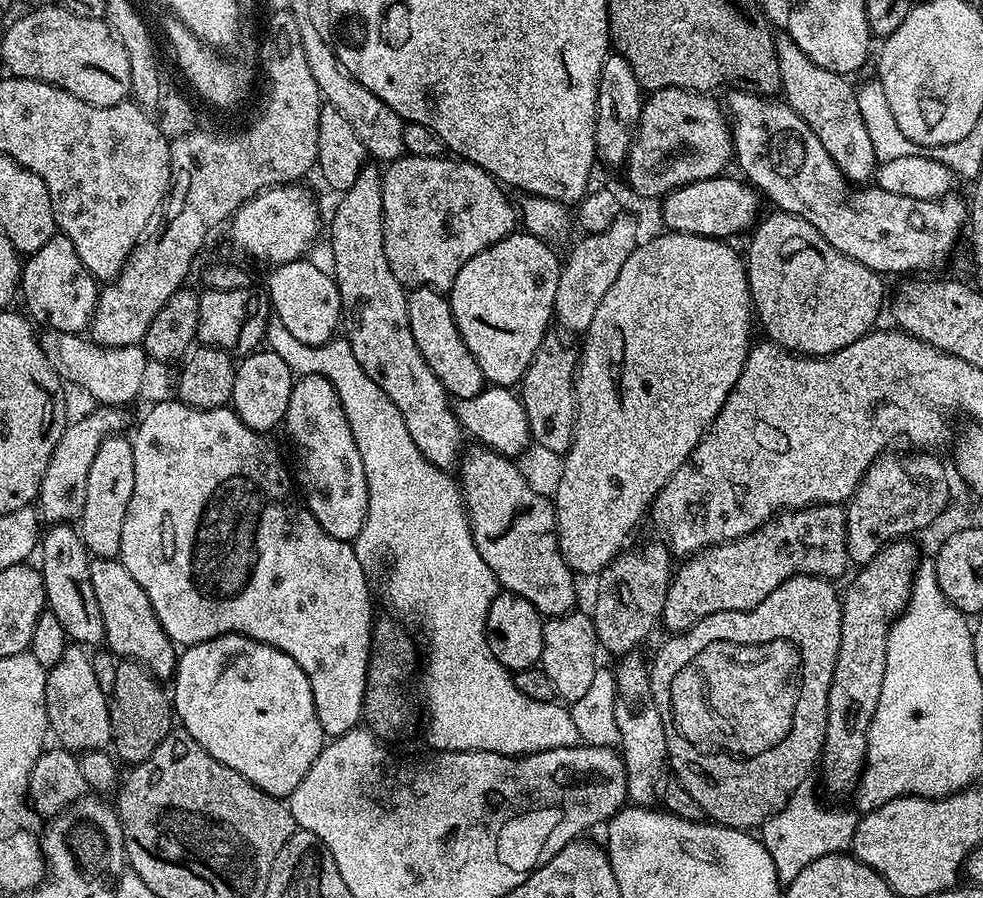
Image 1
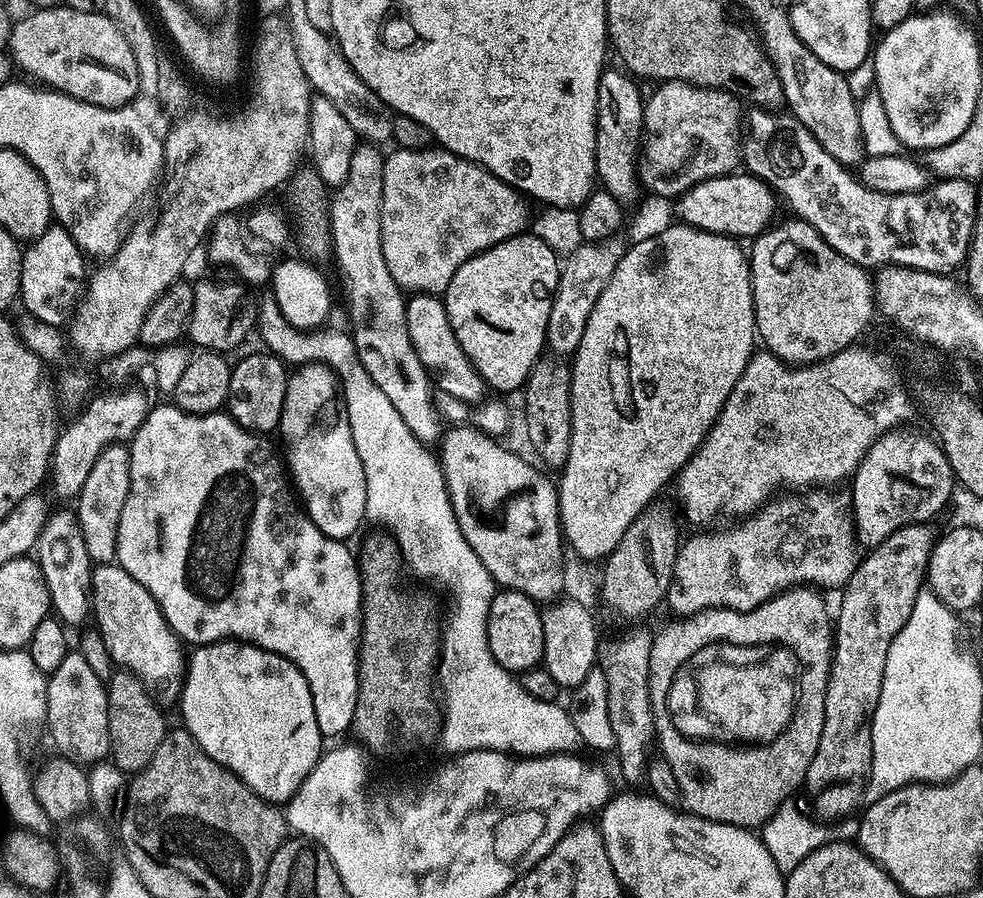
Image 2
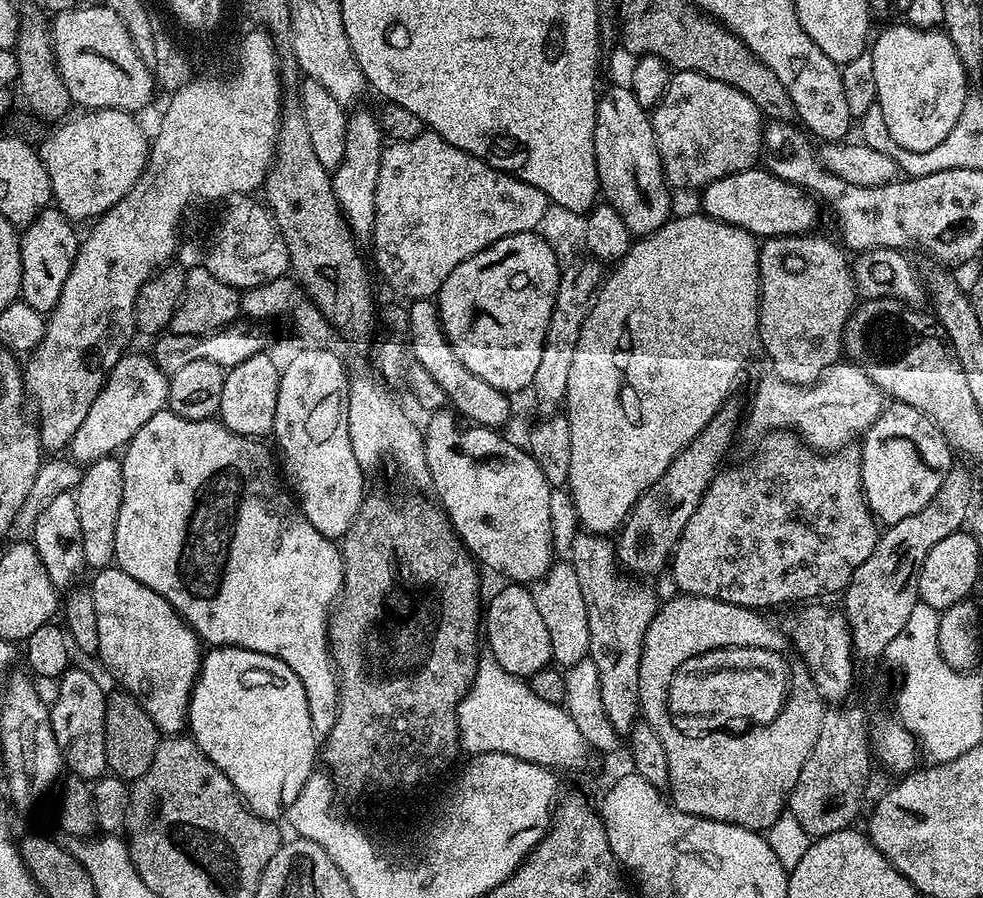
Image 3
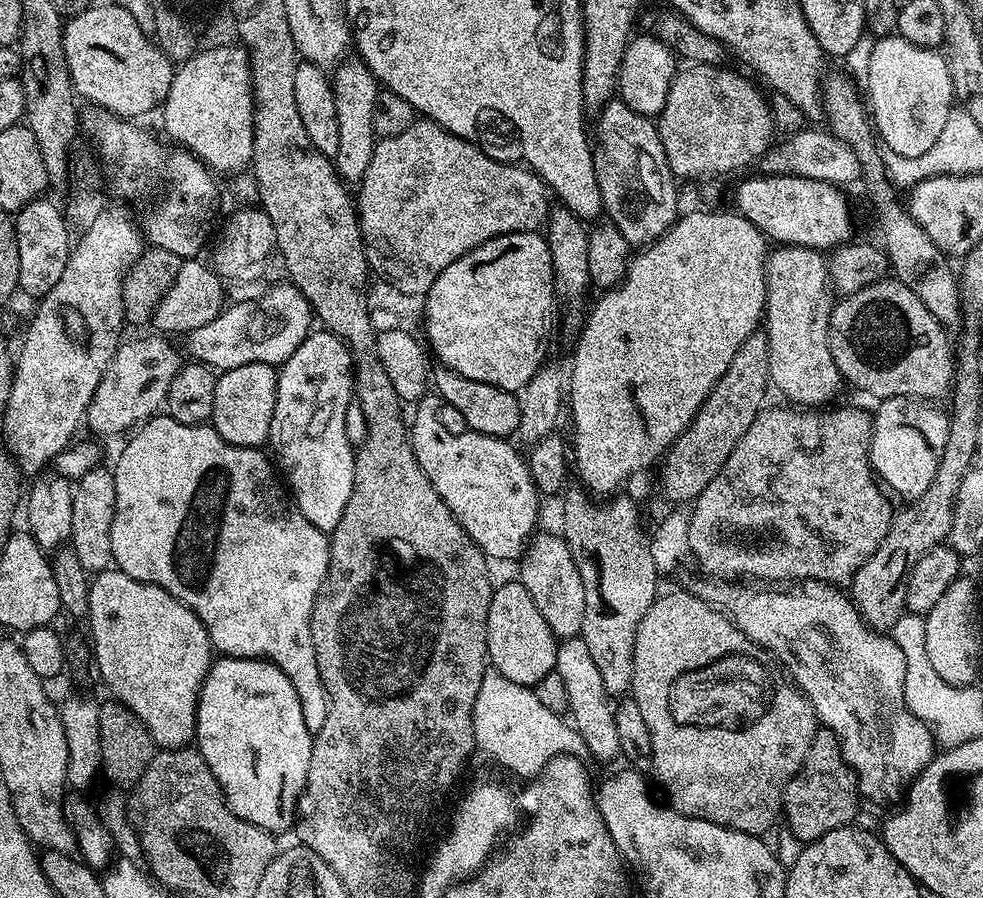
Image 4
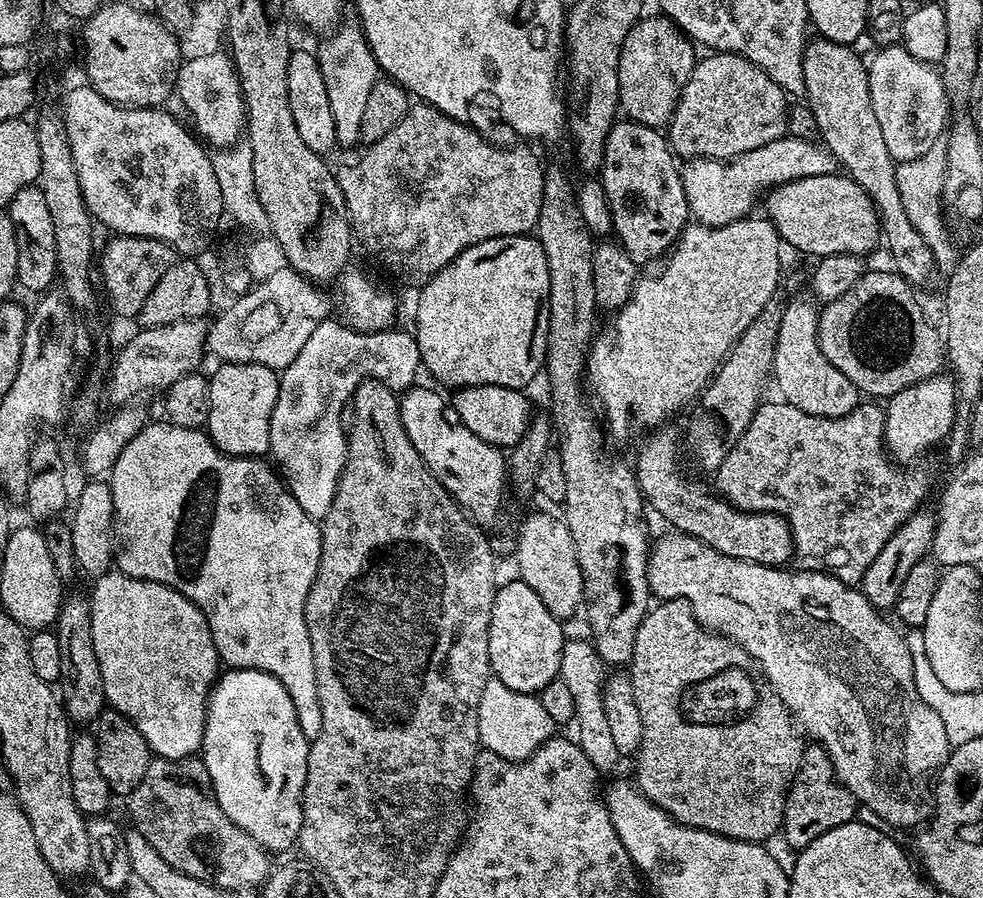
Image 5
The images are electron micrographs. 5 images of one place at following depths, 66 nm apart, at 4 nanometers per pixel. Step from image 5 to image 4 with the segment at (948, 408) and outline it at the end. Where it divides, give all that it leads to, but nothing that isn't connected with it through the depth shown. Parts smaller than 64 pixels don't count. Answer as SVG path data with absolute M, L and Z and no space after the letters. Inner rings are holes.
M895 396L877 403L872 416L872 442L868 445L868 463L893 497L901 496L904 502L917 500L926 494L938 462L942 462L942 450L948 437L949 413L935 403L910 396Z

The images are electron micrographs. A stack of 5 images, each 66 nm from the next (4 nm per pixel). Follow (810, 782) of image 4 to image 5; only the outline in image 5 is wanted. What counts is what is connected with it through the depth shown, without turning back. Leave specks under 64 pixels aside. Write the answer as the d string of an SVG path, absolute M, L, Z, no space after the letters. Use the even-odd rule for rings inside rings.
M809 743L802 754L802 762L788 788L786 806L784 807L784 826L782 837L793 850L810 846L814 838L822 838L826 830L834 830L834 826L842 826L846 822L857 819L858 805L854 794L840 784L834 766L830 762L830 754L821 744Z

